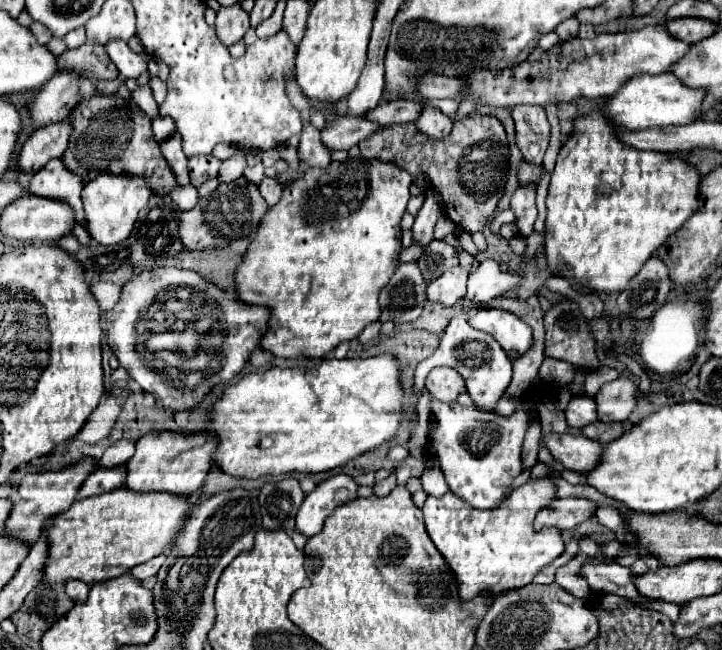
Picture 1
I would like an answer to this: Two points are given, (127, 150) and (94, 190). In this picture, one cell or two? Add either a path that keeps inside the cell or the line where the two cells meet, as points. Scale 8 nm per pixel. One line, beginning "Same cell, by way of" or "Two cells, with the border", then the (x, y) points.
Two cells, with the border (93, 175), (101, 174), (102, 172), (111, 172), (114, 174), (128, 173), (131, 175), (144, 175), (149, 180), (152, 192), (154, 194)

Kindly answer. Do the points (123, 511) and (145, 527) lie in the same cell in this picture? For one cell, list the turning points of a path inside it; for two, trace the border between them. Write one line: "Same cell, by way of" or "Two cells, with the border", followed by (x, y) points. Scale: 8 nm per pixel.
Same cell, by way of (142, 509)

